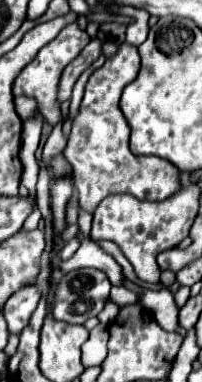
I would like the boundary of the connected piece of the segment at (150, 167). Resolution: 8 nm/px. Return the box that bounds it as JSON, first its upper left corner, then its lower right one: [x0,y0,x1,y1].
[65,43,181,213]

